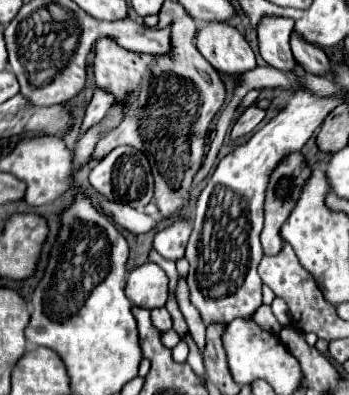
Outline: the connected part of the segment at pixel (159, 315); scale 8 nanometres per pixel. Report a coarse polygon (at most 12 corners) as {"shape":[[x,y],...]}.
{"shape":[[165,308],[151,312],[151,322],[159,332],[171,328],[171,316]]}

